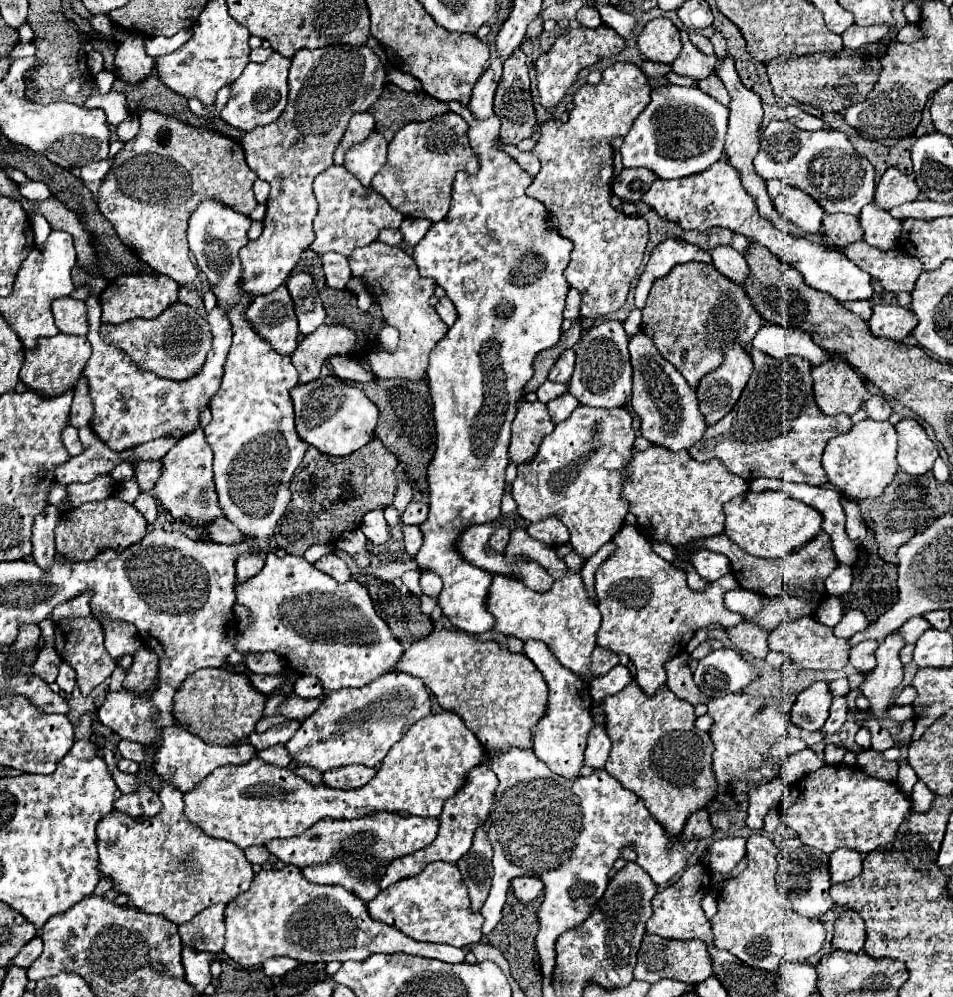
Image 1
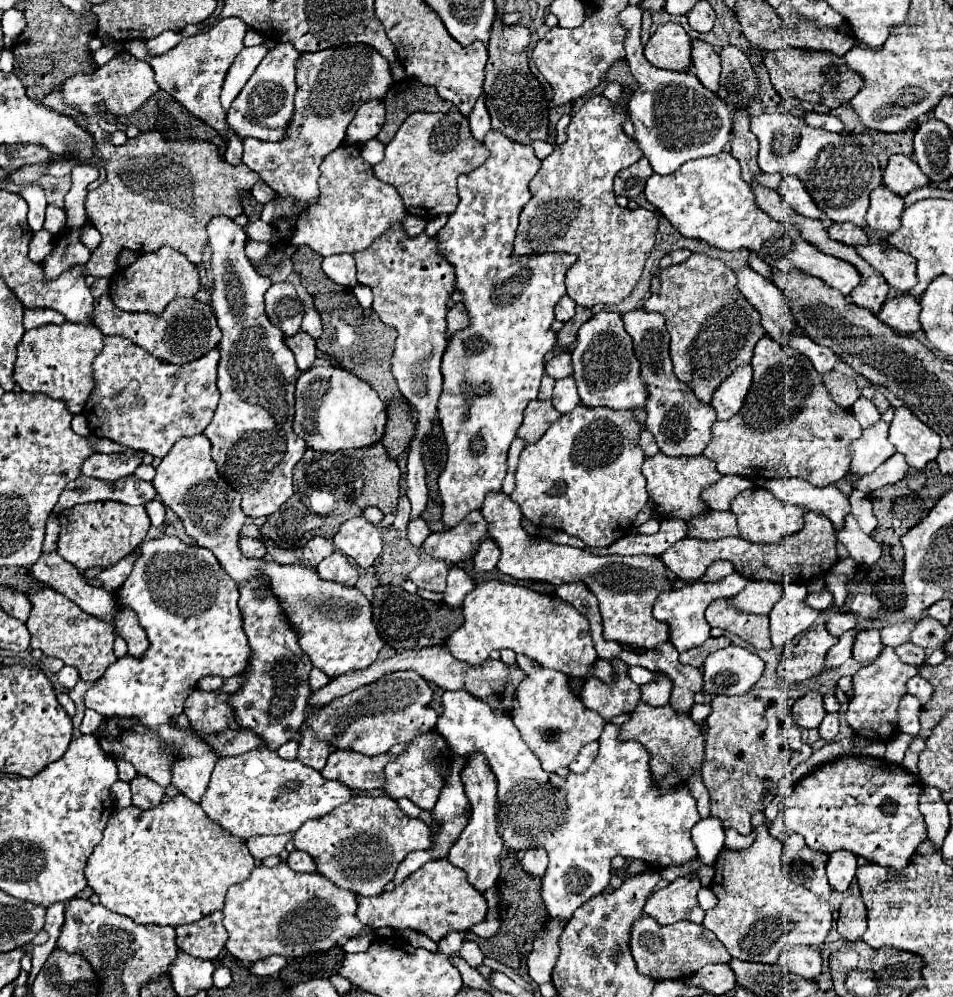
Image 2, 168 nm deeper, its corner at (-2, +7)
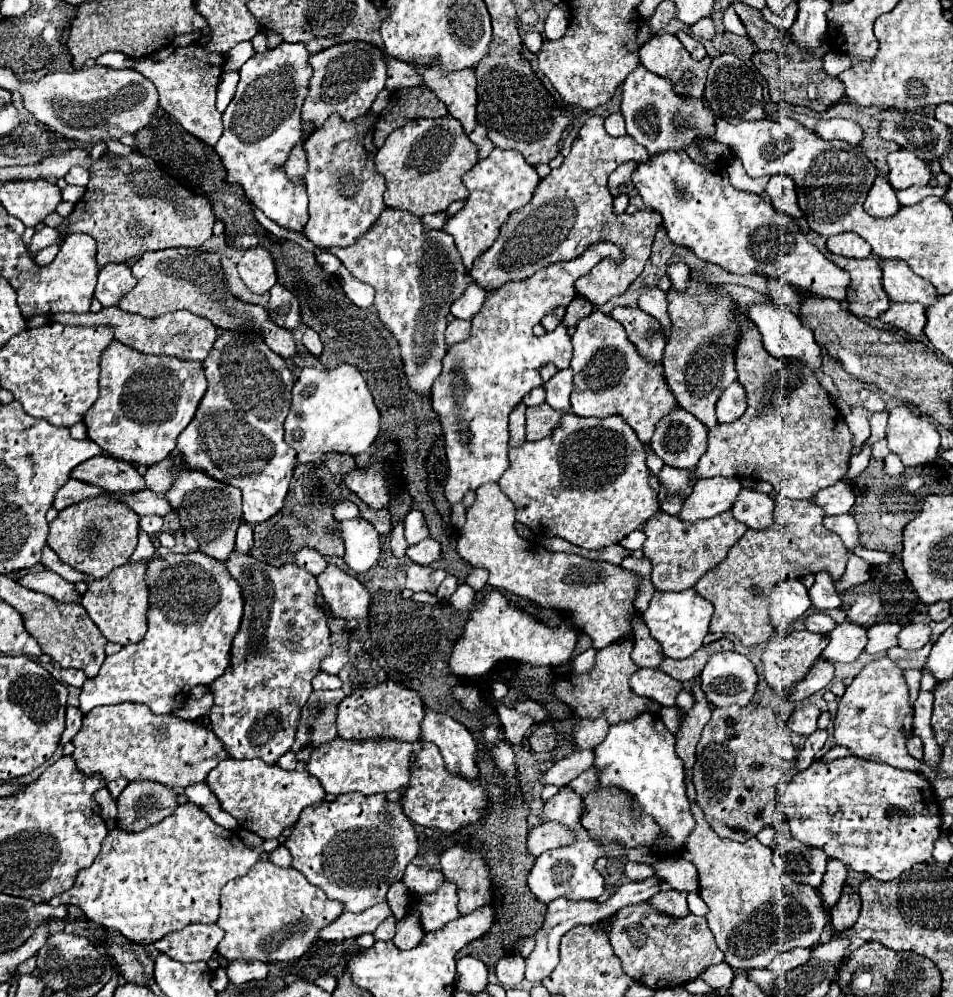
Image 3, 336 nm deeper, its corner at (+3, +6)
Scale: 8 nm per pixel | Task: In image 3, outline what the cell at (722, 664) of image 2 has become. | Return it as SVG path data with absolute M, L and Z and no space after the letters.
M738 652L710 656L702 670L702 690L710 704L748 706L756 692L758 674L754 664Z

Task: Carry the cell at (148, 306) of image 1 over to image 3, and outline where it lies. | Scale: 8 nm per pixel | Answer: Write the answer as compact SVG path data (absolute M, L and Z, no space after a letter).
M170 248L158 252L146 252L134 266L132 274L136 276L138 284L132 292L128 292L118 308L124 312L140 314L144 318L156 318L166 312L188 310L196 316L208 318L220 330L244 330L244 332L258 332L264 342L282 358L292 358L296 352L294 336L290 330L280 328L274 324L266 312L266 308L242 302L232 296L228 290L224 270L220 264L220 256L210 250L202 248Z

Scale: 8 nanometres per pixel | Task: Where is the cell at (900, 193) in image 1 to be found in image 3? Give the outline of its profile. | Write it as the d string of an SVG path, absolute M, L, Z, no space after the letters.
M896 150L888 154L888 166L890 166L888 182L896 190L910 188L914 184L928 184L928 180L932 178L930 164L926 160L916 158L908 150Z

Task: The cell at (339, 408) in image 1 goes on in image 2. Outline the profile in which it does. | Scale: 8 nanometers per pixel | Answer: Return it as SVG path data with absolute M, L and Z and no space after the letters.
M333 365L311 367L297 379L293 431L315 451L335 453L373 445L381 441L385 421L385 403L371 389L371 385L367 385L347 369Z

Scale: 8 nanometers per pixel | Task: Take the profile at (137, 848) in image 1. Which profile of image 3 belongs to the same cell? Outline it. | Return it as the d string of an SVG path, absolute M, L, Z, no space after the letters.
M186 802L178 806L170 818L164 818L160 824L154 824L144 832L130 834L118 828L108 832L94 864L82 870L76 878L76 884L62 894L64 904L78 906L90 922L116 930L132 942L148 946L170 932L182 930L188 924L214 924L220 914L220 890L226 886L226 882L244 876L258 862L262 852L267 850L269 853L278 846L277 839L266 839L262 846L256 848L246 846L234 830L218 826L200 806Z

